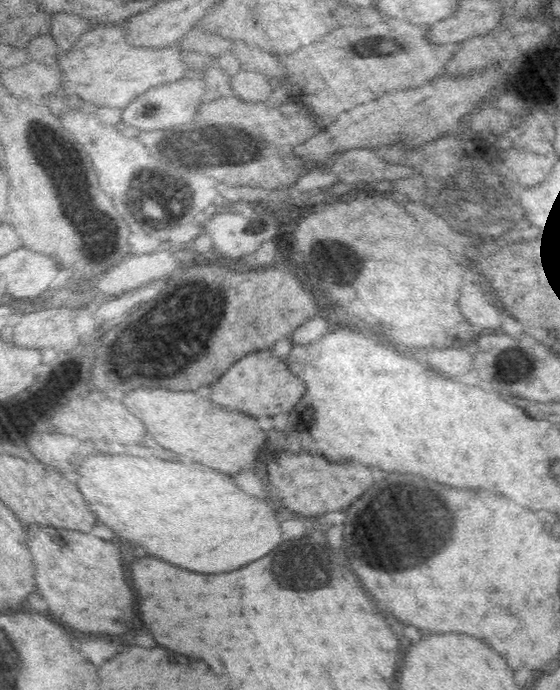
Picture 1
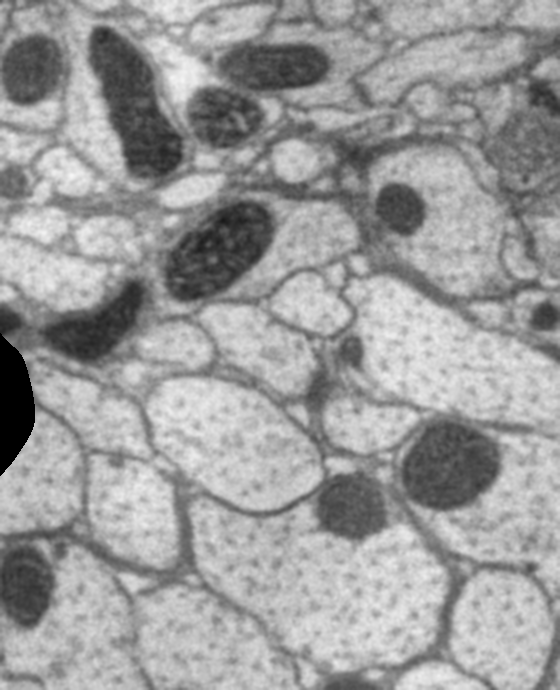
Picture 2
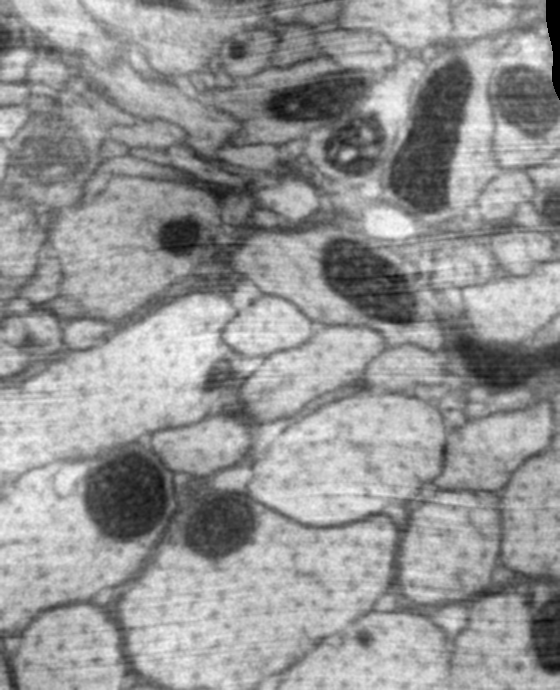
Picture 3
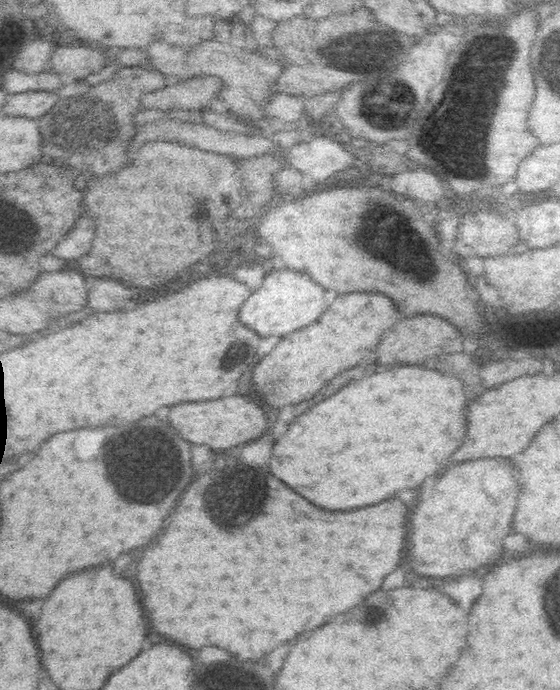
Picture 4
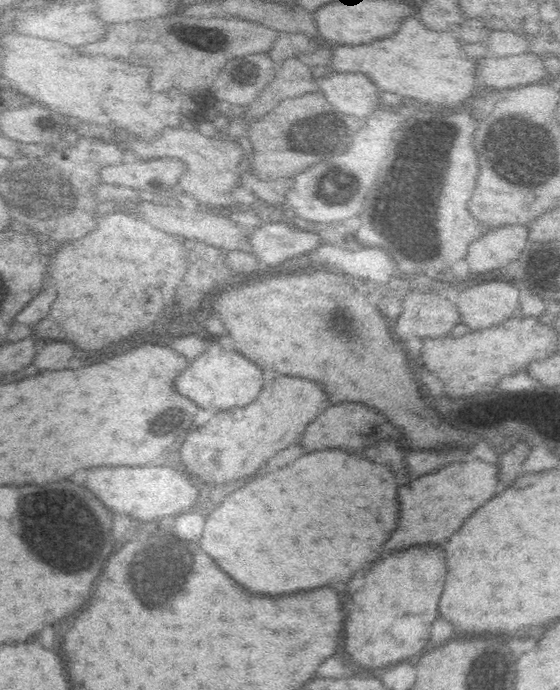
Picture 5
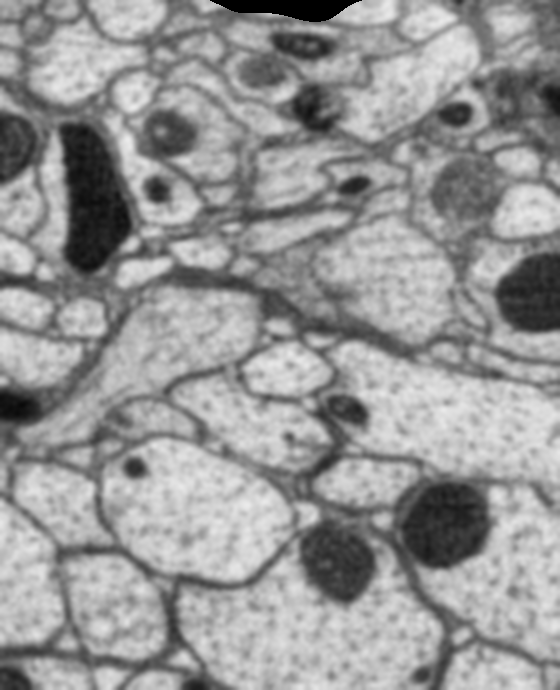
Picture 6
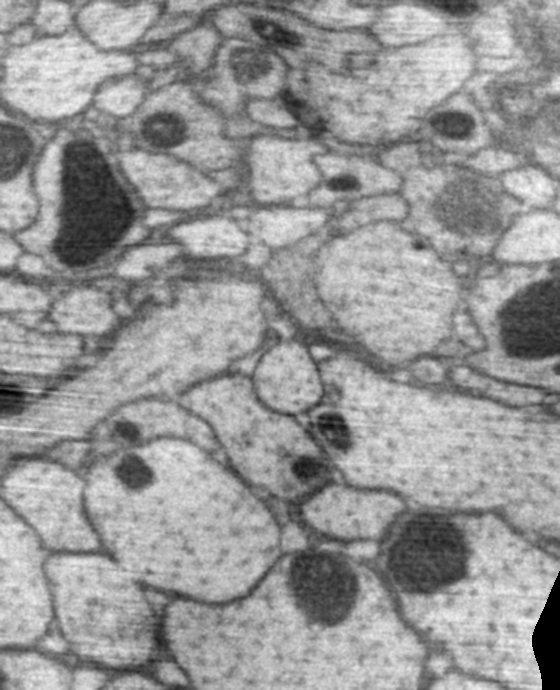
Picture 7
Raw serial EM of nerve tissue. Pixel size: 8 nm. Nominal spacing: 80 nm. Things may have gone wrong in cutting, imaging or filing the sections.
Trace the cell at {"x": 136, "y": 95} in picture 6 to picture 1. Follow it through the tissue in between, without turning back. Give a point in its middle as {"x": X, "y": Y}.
{"x": 172, "y": 105}

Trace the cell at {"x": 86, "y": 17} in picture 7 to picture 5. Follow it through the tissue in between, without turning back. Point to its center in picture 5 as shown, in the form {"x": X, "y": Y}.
{"x": 357, "y": 20}

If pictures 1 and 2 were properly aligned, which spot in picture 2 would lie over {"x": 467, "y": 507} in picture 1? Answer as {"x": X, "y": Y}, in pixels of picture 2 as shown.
{"x": 507, "y": 438}

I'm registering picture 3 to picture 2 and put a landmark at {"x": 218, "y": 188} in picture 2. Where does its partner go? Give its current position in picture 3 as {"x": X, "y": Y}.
{"x": 360, "y": 217}

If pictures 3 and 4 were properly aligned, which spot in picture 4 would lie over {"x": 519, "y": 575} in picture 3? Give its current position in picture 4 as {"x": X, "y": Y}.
{"x": 534, "y": 536}

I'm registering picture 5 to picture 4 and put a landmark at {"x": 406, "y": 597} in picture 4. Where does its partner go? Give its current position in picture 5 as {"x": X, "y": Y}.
{"x": 346, "y": 683}

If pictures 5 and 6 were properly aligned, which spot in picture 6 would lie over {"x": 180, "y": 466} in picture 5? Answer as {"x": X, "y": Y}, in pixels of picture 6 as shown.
{"x": 325, "y": 450}

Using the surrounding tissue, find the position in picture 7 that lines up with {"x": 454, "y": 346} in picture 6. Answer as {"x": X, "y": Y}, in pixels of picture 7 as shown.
{"x": 444, "y": 364}

